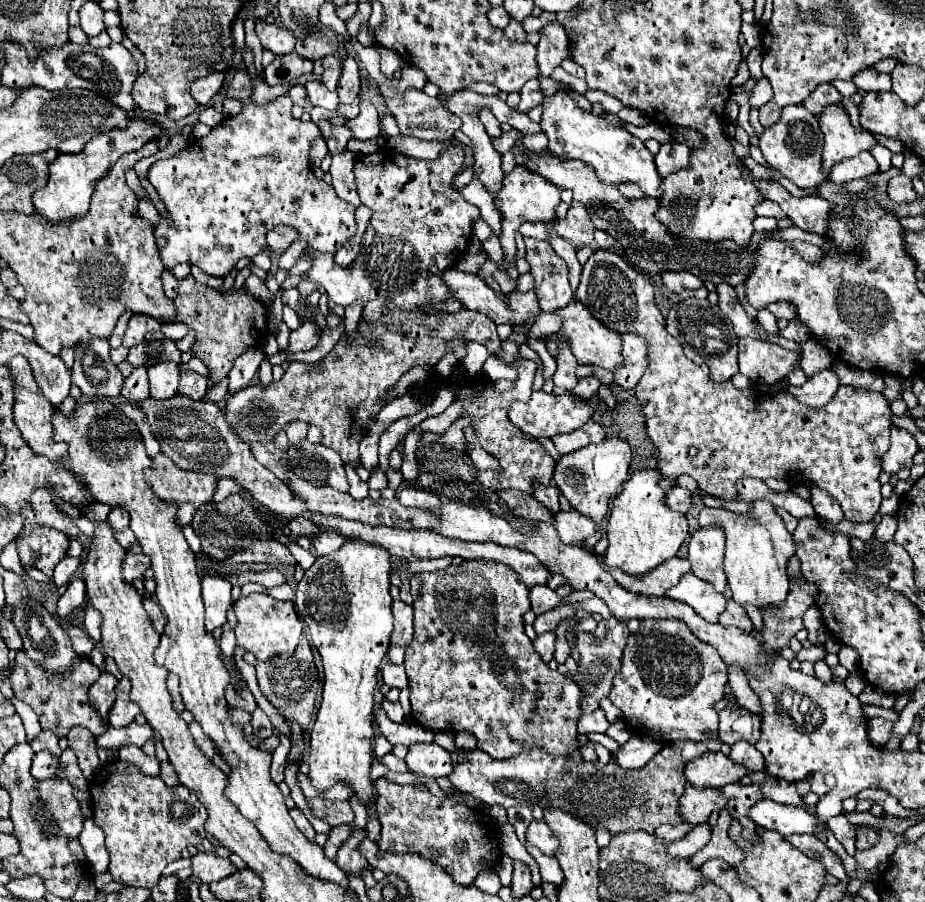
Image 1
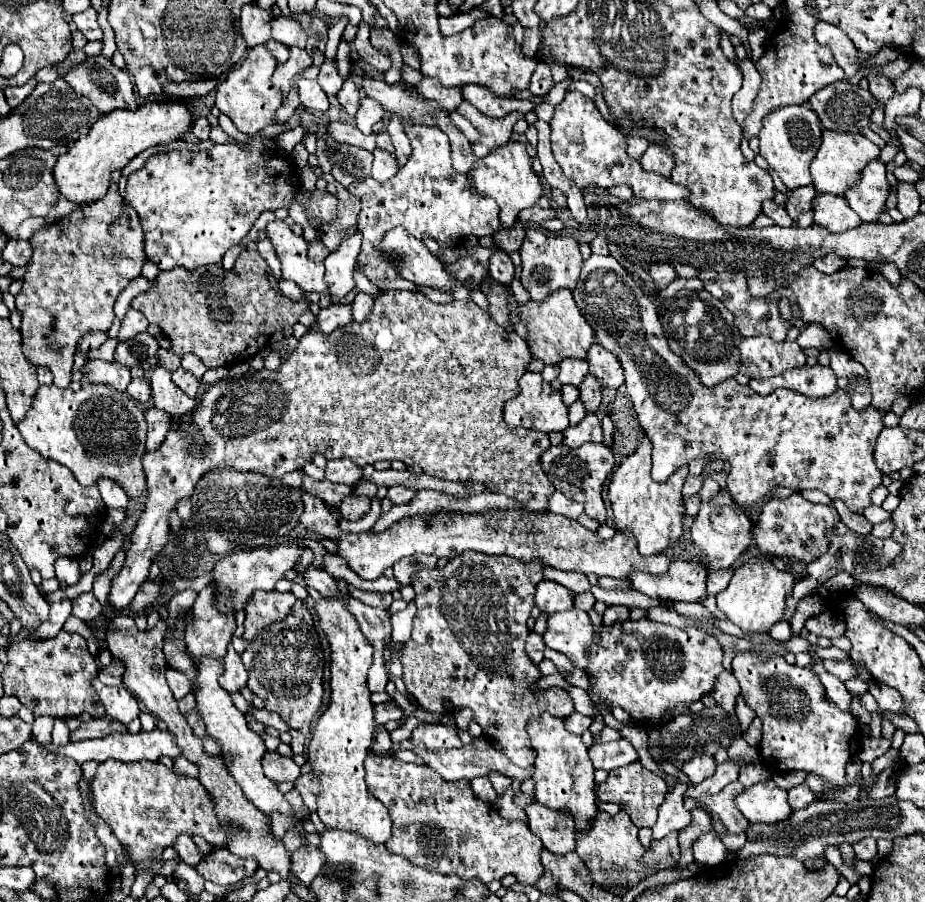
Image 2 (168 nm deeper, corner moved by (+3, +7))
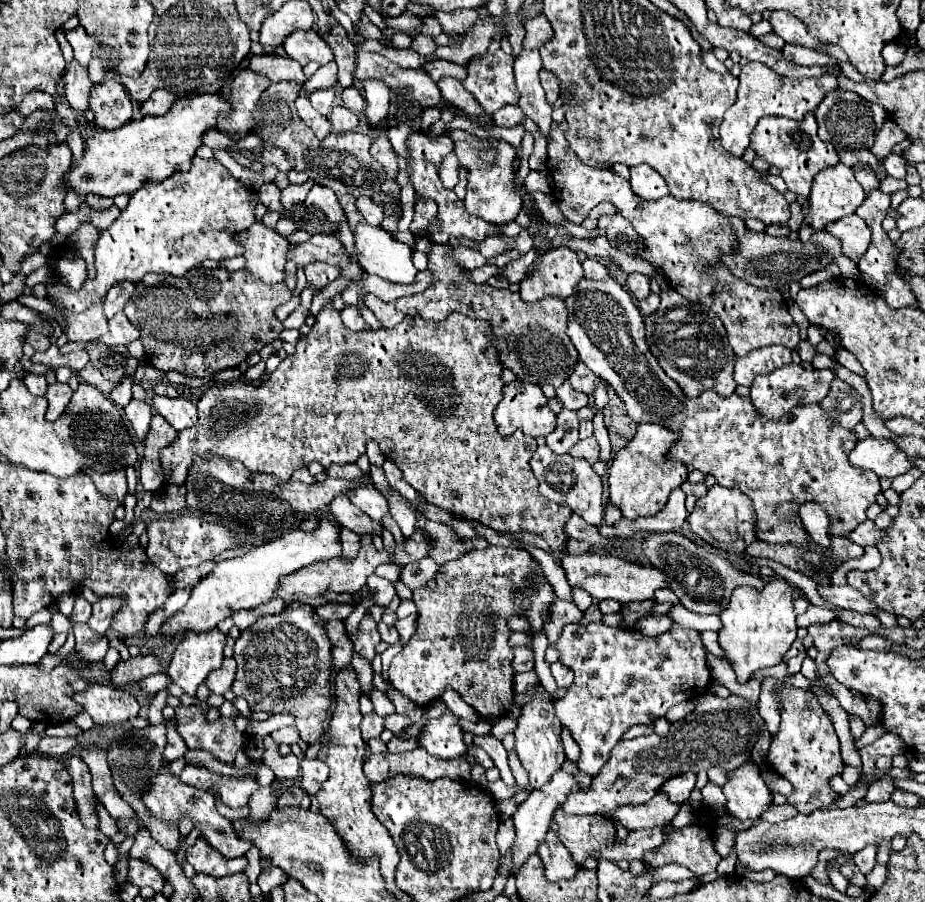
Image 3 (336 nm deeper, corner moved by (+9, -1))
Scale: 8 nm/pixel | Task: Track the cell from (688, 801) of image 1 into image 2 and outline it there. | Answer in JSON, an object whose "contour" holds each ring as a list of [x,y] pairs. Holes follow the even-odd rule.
{"contour":[[[677,782],[665,796],[665,802],[659,806],[659,818],[653,824],[653,838],[661,840],[673,830],[683,830],[691,824],[691,812],[685,808],[685,784]]]}

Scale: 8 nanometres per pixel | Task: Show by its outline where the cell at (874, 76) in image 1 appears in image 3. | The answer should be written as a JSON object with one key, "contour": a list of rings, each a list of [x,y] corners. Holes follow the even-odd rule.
{"contour":[[[771,12],[769,22],[773,26],[773,32],[777,36],[781,36],[787,44],[799,44],[805,48],[819,48],[821,46],[819,42],[815,42],[811,38],[807,28],[803,24],[799,24],[799,20],[787,12]]]}

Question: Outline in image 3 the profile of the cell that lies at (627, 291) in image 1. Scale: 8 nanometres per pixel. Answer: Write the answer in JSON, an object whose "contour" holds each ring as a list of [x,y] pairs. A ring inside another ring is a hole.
{"contour":[[[583,278],[579,286],[575,288],[575,294],[571,294],[567,300],[567,314],[569,314],[569,328],[567,334],[571,342],[575,344],[581,362],[587,364],[591,372],[595,372],[599,378],[603,378],[615,394],[623,400],[627,414],[639,424],[639,422],[659,422],[661,426],[667,426],[669,430],[681,430],[681,440],[675,442],[671,448],[669,458],[675,458],[687,466],[693,466],[695,470],[713,474],[721,486],[739,486],[755,508],[755,530],[757,538],[773,544],[801,544],[813,543],[804,529],[801,518],[793,516],[791,519],[783,519],[777,514],[777,506],[783,502],[793,504],[805,504],[815,502],[819,504],[831,518],[829,522],[829,536],[845,536],[851,530],[855,530],[857,524],[865,522],[867,508],[875,502],[877,494],[881,494],[879,478],[873,472],[859,470],[849,464],[849,452],[857,444],[857,438],[851,430],[841,428],[835,424],[821,408],[815,406],[799,406],[795,414],[787,414],[787,418],[781,418],[779,422],[771,422],[769,418],[759,418],[755,414],[755,408],[751,406],[749,396],[737,396],[731,394],[727,398],[715,394],[715,392],[703,392],[699,398],[689,400],[675,382],[661,370],[655,356],[651,354],[647,342],[645,342],[645,324],[639,308],[627,294],[627,290],[613,278],[607,278],[603,282],[587,280]]]}

